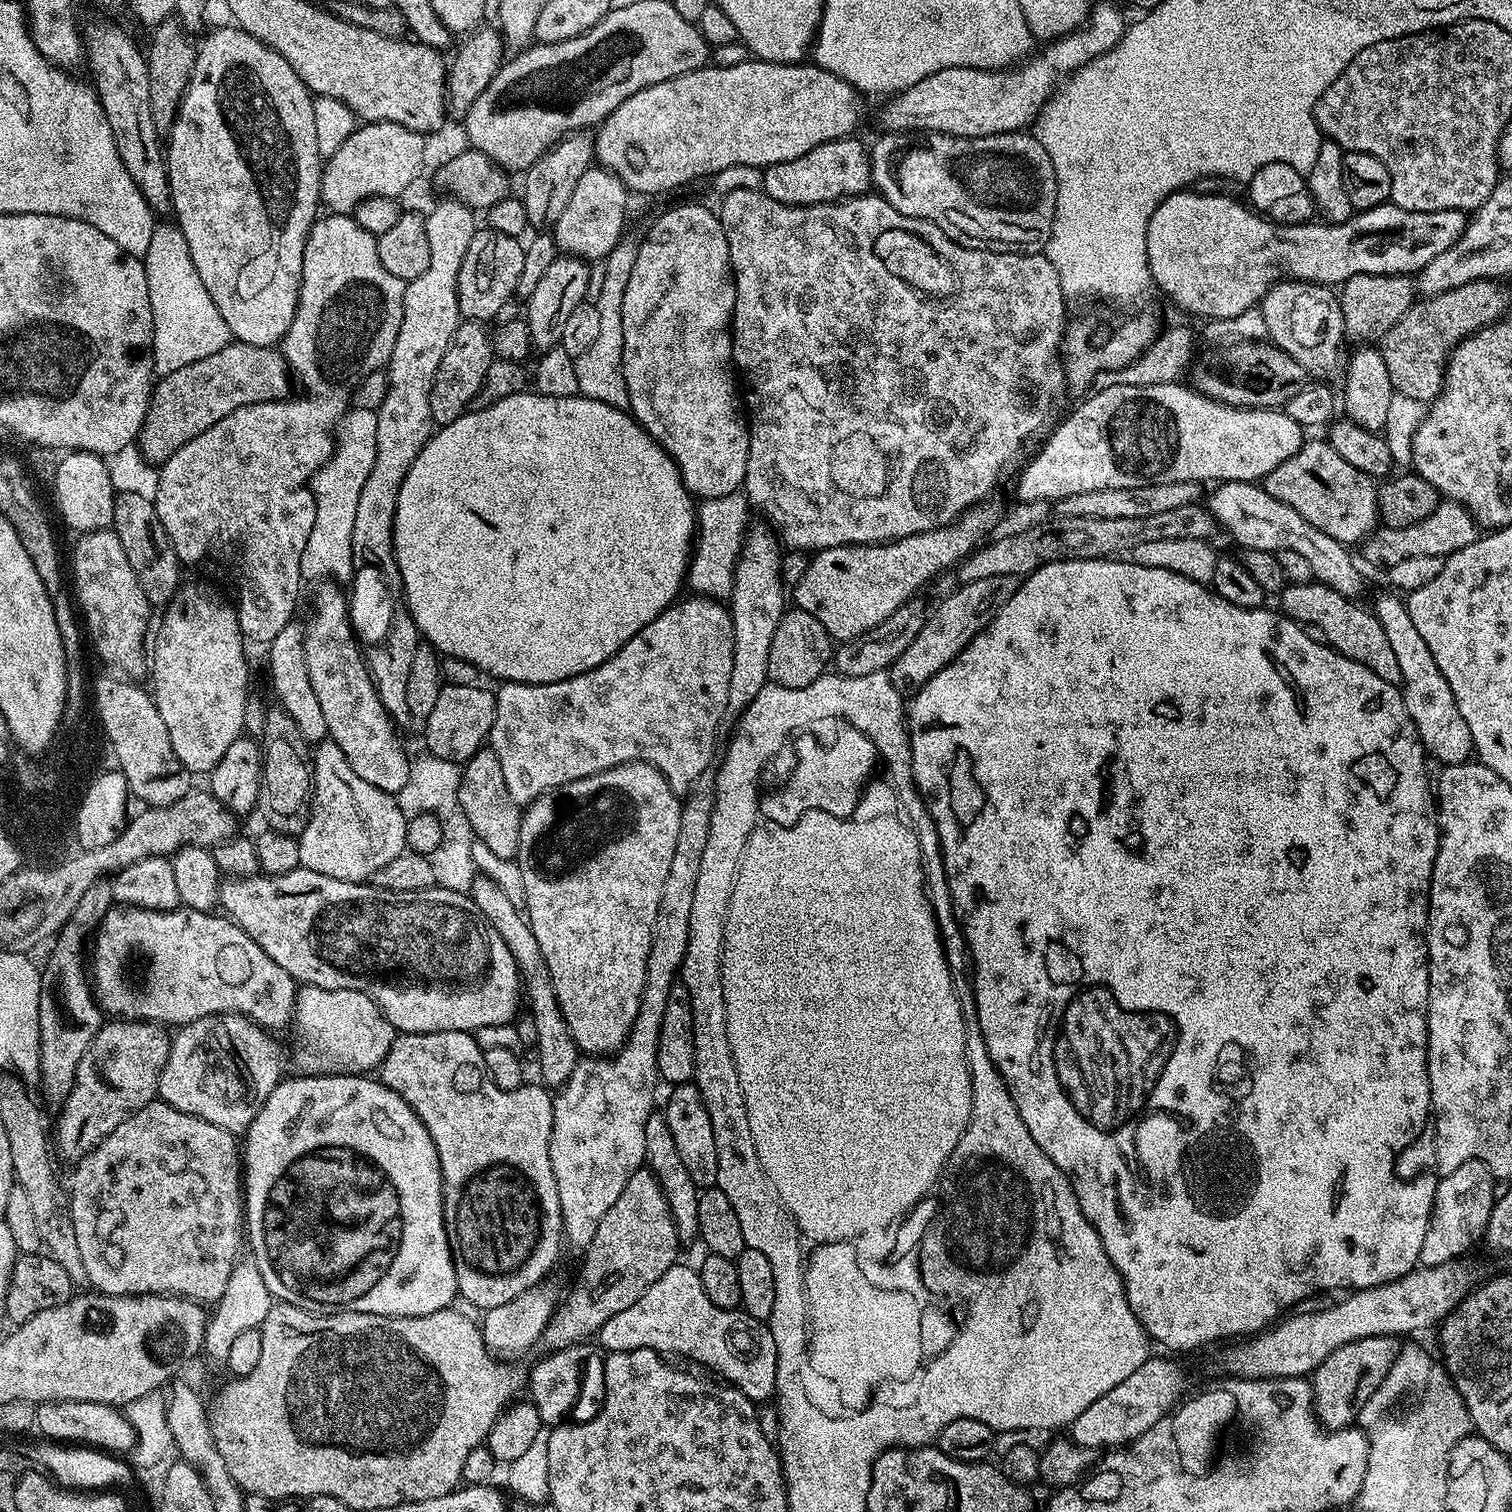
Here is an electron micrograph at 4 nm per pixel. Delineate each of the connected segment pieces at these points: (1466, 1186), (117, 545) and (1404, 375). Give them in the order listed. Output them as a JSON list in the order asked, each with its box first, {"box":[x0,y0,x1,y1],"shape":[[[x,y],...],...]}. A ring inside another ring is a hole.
[{"box":[1420,1159,1496,1267],"shape":[[[1480,1159],[1462,1163],[1458,1169],[1437,1181],[1431,1217],[1428,1219],[1428,1228],[1420,1251],[1420,1264],[1423,1267],[1444,1265],[1463,1257],[1470,1246],[1485,1235],[1496,1201],[1494,1186],[1495,1176]]]},{"box":[72,530,150,678],"shape":[[[111,530],[86,532],[79,537],[76,549],[72,552],[72,576],[76,579],[75,599],[80,599],[78,608],[84,611],[84,620],[88,623],[88,632],[92,635],[92,644],[96,652],[109,664],[109,669],[123,674],[128,678],[145,675],[146,672],[146,644],[144,635],[148,632],[148,612],[150,605],[138,578],[134,574],[134,566],[126,559],[126,550],[122,550],[122,542]]]},{"box":[1378,279,1509,402],"shape":[[[1499,279],[1475,280],[1456,286],[1437,296],[1420,298],[1379,341],[1378,347],[1390,373],[1393,389],[1406,398],[1431,402],[1444,386],[1444,370],[1448,358],[1468,336],[1487,324],[1494,324],[1509,311],[1507,283]]]}]

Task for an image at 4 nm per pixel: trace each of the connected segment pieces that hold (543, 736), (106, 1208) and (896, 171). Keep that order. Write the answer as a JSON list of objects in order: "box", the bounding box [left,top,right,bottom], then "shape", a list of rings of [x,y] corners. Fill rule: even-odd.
[{"box":[490,594,734,806],"shape":[[[699,594],[689,595],[689,600],[681,599],[664,609],[654,622],[642,626],[630,642],[626,642],[602,666],[594,670],[586,670],[586,674],[578,674],[574,678],[566,678],[562,682],[549,684],[523,684],[522,682],[504,682],[495,689],[496,713],[490,737],[490,747],[496,753],[498,766],[502,766],[502,778],[506,778],[506,790],[510,790],[510,798],[521,806],[527,806],[538,797],[553,792],[555,788],[566,786],[578,778],[586,778],[590,774],[598,774],[602,770],[610,770],[614,766],[632,764],[636,760],[649,764],[659,770],[666,782],[678,794],[692,791],[692,785],[701,779],[700,776],[712,764],[712,755],[716,752],[716,731],[720,728],[720,719],[726,716],[726,694],[730,690],[730,670],[734,666],[734,630],[732,629],[732,613],[724,608],[719,599]]]},{"box":[72,1098,246,1306],"shape":[[[156,1098],[152,1103],[127,1116],[105,1140],[101,1140],[91,1152],[85,1154],[75,1168],[76,1173],[72,1176],[72,1200],[84,1208],[89,1208],[88,1236],[78,1235],[78,1249],[88,1275],[87,1283],[95,1291],[111,1296],[183,1296],[205,1306],[222,1298],[226,1282],[230,1282],[230,1274],[236,1269],[238,1257],[241,1255],[240,1242],[242,1246],[242,1237],[246,1232],[242,1199],[242,1152],[233,1133],[222,1130],[222,1126],[214,1126],[214,1122],[206,1122],[182,1110],[176,1110],[174,1106]],[[216,1212],[232,1212],[232,1232],[208,1232],[208,1228],[216,1228],[216,1224],[220,1224],[220,1216],[216,1216]]]},{"box":[870,130,1056,254],"shape":[[[1021,130],[1019,132],[1003,132],[993,136],[944,136],[940,132],[910,132],[907,133],[906,138],[900,134],[884,134],[881,137],[881,140],[876,145],[871,145],[870,148],[872,182],[875,191],[883,196],[886,202],[890,202],[890,206],[894,206],[894,210],[898,210],[910,218],[929,220],[941,228],[949,238],[966,245],[967,248],[987,248],[989,252],[1036,254],[1047,245],[1056,209],[1056,175],[1054,166],[1050,162],[1050,154],[1046,154],[1046,150],[1042,150],[1035,135]]]}]

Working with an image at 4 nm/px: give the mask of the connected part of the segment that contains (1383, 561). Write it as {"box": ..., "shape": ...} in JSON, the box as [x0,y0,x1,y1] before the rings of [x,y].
{"box":[1362,499,1478,570],"shape":[[[1441,499],[1438,506],[1422,522],[1414,522],[1414,526],[1398,526],[1397,528],[1377,527],[1376,531],[1370,533],[1362,542],[1364,548],[1365,565],[1373,564],[1380,570],[1386,570],[1395,566],[1397,562],[1403,562],[1405,558],[1423,556],[1448,557],[1462,546],[1470,546],[1470,542],[1478,539],[1478,525],[1473,516],[1458,502]]]}

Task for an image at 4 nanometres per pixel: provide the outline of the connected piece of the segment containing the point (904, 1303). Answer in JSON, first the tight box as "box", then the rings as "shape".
{"box":[806,1241,924,1414],"shape":[[[844,1241],[842,1243],[828,1243],[823,1246],[822,1250],[819,1250],[818,1254],[812,1255],[814,1262],[810,1266],[810,1274],[808,1274],[808,1286],[806,1290],[810,1291],[812,1296],[811,1301],[808,1304],[809,1321],[814,1326],[814,1344],[812,1344],[812,1366],[814,1368],[806,1368],[806,1390],[808,1390],[808,1396],[812,1398],[812,1402],[822,1408],[826,1414],[842,1414],[840,1408],[846,1406],[848,1408],[856,1408],[860,1406],[864,1400],[866,1400],[866,1394],[871,1391],[872,1388],[872,1364],[916,1364],[924,1360],[921,1352],[921,1330],[918,1330],[918,1312],[912,1304],[912,1300],[908,1296],[894,1296],[892,1300],[876,1290],[872,1290],[870,1280],[867,1276],[867,1271],[863,1268],[863,1265],[858,1262],[856,1252],[854,1250],[855,1245],[853,1243]]]}

